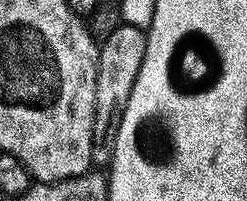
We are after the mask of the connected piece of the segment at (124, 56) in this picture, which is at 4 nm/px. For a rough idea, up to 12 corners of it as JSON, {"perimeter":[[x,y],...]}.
{"perimeter":[[121,22],[99,44],[93,168],[111,168],[147,30]]}

